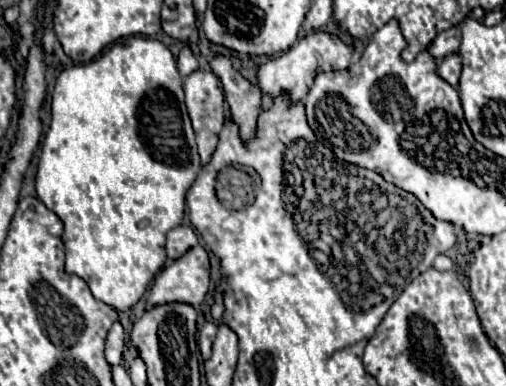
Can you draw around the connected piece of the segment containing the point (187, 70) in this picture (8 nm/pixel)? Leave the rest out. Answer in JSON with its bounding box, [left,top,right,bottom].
[176,45,199,76]

